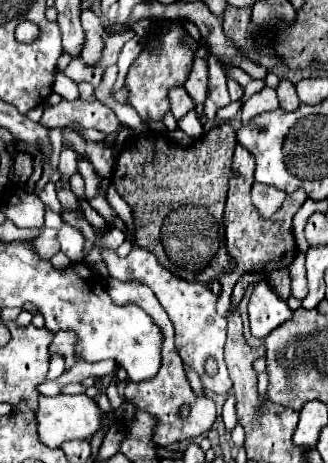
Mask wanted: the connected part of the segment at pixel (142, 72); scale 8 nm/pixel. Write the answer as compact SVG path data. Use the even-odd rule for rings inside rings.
M186 18L172 20L168 32L160 36L160 44L154 48L144 48L126 74L124 88L128 90L128 104L140 114L144 122L162 120L164 114L170 110L168 92L176 86L182 86L188 80L188 74L192 70L194 52L188 44L184 44L184 36L188 34L184 28L184 22Z

